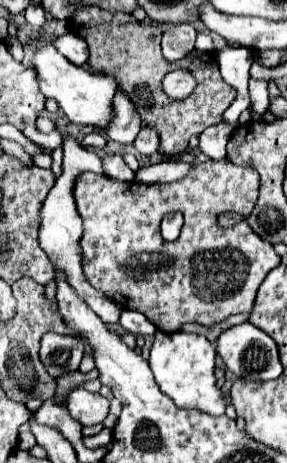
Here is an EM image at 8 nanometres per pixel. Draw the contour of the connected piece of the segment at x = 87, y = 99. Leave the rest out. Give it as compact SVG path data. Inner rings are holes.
M54 39L48 41L38 41L38 53L34 57L34 67L38 71L38 79L40 79L40 89L46 97L52 97L58 101L60 109L66 113L66 117L76 123L76 125L90 125L96 129L106 131L108 125L114 119L114 93L118 89L116 79L112 75L104 75L104 73L92 73L86 71L82 67L72 65L66 57L62 57L56 49L54 49Z

